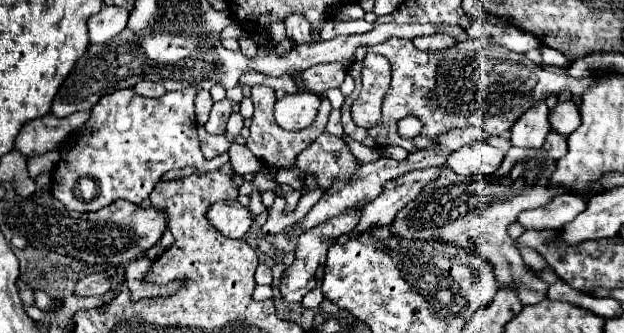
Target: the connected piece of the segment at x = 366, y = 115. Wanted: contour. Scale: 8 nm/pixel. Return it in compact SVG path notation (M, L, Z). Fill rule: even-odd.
M368 52L361 76L363 90L351 106L351 116L357 126L373 128L381 120L381 102L391 82L391 65L385 57Z

